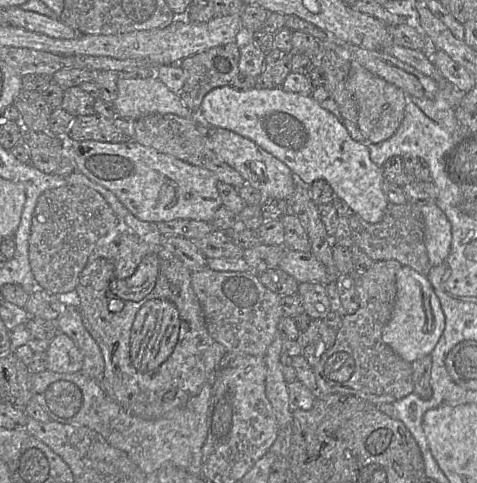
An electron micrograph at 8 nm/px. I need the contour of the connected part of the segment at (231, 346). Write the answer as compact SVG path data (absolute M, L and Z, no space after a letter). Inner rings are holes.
M205 268L193 272L191 285L204 313L210 336L236 356L265 356L284 316L280 295L266 288L252 271L216 271Z

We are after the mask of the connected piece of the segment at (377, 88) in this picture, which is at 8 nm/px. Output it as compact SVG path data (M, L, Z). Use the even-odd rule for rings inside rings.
M350 62L346 89L358 105L357 127L372 144L389 139L399 128L408 101L408 96L395 85L372 74L357 62Z

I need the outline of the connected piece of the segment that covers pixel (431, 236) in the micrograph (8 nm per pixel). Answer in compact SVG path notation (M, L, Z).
M434 203L422 206L425 245L431 266L441 264L448 256L452 242L452 228L445 213Z

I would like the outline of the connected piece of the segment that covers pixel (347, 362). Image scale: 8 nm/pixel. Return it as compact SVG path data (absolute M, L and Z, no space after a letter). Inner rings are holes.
M396 260L374 261L373 265L356 277L359 307L352 314L343 315L334 345L313 366L317 395L350 394L373 405L394 403L413 392L411 363L403 360L385 343L382 331L389 321L396 298L396 274L402 264Z

